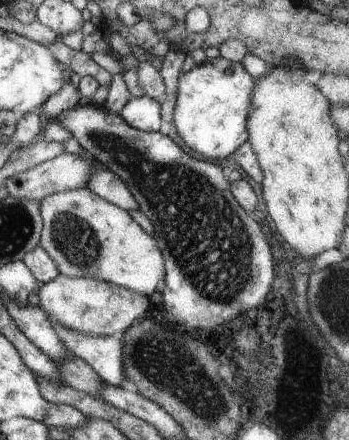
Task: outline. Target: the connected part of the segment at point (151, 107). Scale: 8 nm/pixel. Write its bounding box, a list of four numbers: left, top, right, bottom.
[118,96,161,131]

